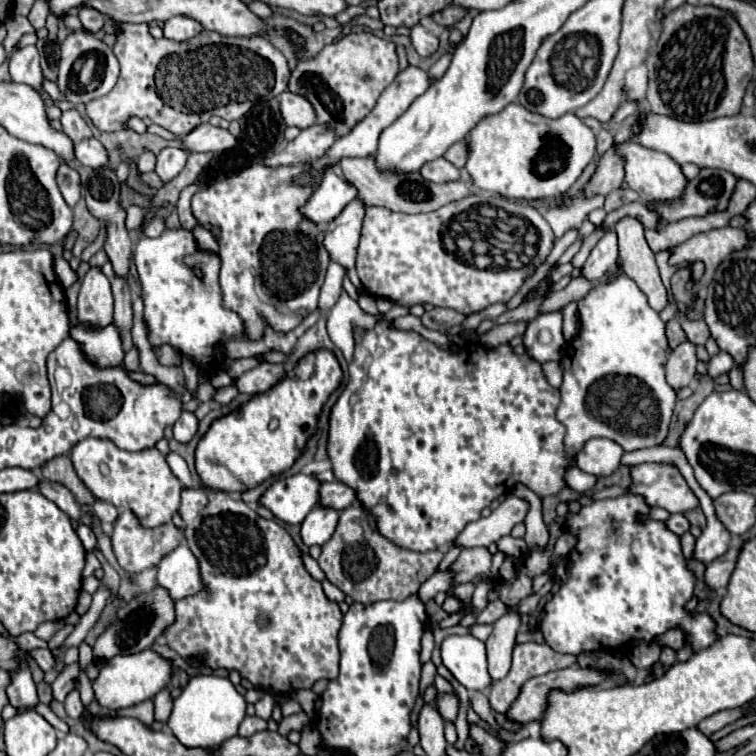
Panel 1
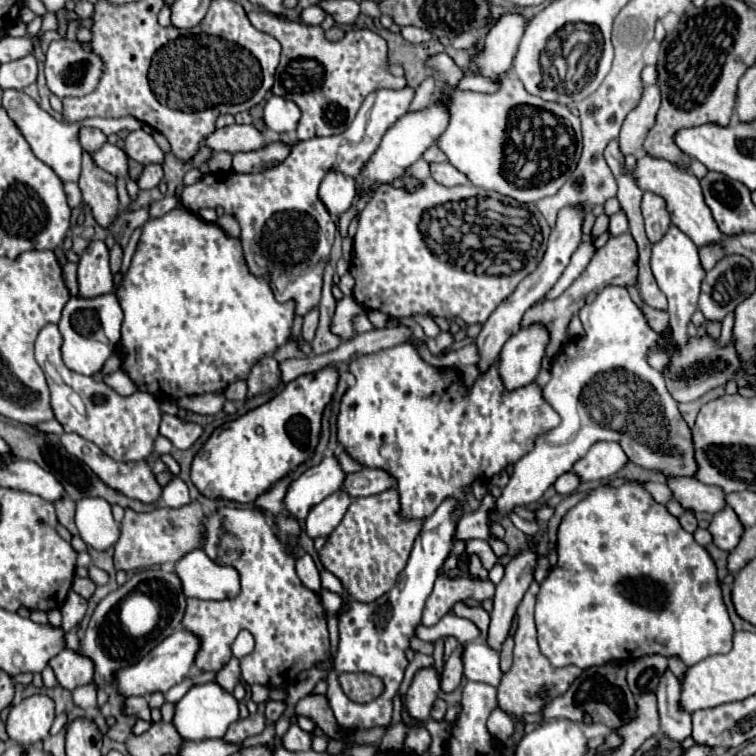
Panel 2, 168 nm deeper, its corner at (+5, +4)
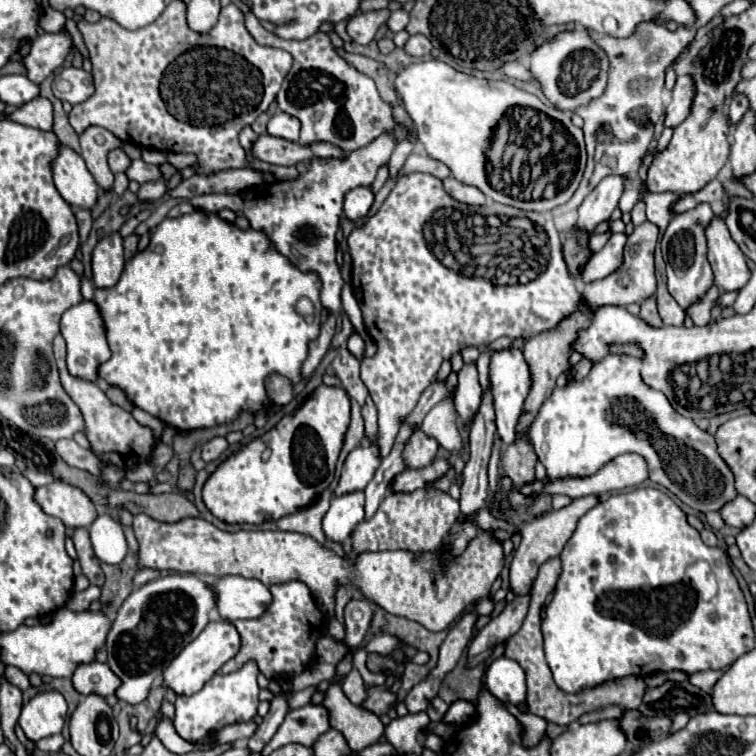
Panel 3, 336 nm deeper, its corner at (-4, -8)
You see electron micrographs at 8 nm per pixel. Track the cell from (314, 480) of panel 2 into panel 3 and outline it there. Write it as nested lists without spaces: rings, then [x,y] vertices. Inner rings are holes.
[[[359,444],[345,460],[345,468],[341,472],[341,480],[337,486],[337,496],[343,492],[353,492],[355,488],[363,490],[371,482],[379,464],[381,464],[379,448],[375,444],[367,446]]]

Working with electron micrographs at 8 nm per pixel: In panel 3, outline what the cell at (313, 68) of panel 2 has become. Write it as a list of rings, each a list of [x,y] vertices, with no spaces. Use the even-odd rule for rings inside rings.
[[[251,12],[245,14],[245,28],[261,46],[281,48],[293,56],[293,66],[277,94],[277,104],[283,112],[301,122],[299,144],[327,140],[331,144],[339,144],[339,148],[345,152],[353,152],[365,148],[383,132],[393,132],[395,122],[391,116],[391,106],[381,100],[375,82],[347,64],[335,52],[325,32],[315,32],[307,40],[285,40],[263,28]]]

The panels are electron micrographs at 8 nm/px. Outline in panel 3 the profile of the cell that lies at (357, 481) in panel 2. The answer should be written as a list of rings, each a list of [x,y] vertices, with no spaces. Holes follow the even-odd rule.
[[[439,458],[435,460],[433,464],[421,468],[421,470],[407,470],[407,472],[401,472],[399,476],[395,476],[393,480],[393,490],[401,490],[401,492],[413,492],[417,488],[425,488],[427,484],[443,478],[449,470],[453,468],[451,460],[447,458]]]

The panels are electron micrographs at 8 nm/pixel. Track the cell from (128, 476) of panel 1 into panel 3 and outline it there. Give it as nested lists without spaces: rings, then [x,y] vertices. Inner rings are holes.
[[[57,440],[55,452],[63,458],[65,464],[69,464],[73,468],[81,468],[91,474],[95,474],[95,472],[99,472],[99,468],[103,468],[103,462],[97,456],[93,456],[89,450],[81,448],[75,440]]]

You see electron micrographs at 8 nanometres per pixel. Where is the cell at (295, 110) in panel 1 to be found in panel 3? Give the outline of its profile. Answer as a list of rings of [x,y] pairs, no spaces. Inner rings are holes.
[[[279,112],[269,120],[267,132],[271,136],[297,142],[299,140],[299,120],[295,120],[295,116],[287,116],[285,112]]]

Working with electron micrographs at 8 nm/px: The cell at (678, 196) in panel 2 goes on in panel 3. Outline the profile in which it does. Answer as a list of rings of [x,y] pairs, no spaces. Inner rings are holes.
[[[715,216],[707,226],[705,236],[709,242],[709,264],[713,268],[715,284],[725,292],[741,290],[749,282],[751,270],[747,268],[741,248],[731,240],[725,222]]]

